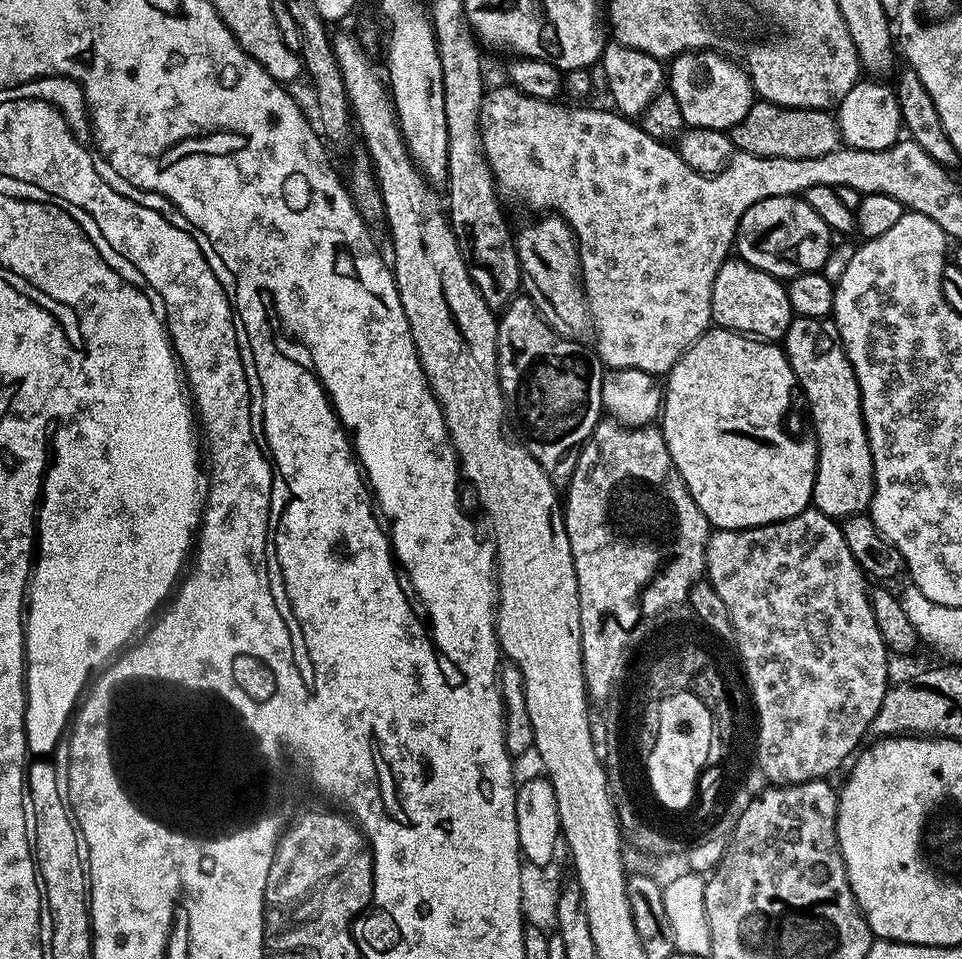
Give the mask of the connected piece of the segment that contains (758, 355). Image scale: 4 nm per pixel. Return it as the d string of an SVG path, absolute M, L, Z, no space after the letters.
M713 327L704 333L674 365L672 371L667 373L668 388L666 384L666 399L662 404L662 431L664 440L668 444L670 458L675 475L683 481L688 492L693 496L694 502L702 510L713 529L726 528L760 528L763 524L777 524L779 520L789 520L802 514L812 504L812 491L816 481L816 457L818 449L815 443L795 440L784 430L784 423L788 420L788 411L792 408L792 391L797 391L796 376L792 373L792 366L783 347L772 342L765 342L747 334L730 332L726 328Z

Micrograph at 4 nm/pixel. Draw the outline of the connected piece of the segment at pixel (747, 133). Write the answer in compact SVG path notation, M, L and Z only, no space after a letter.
M767 102L753 103L746 118L735 129L734 136L739 147L751 156L795 160L830 154L842 144L840 126L831 111L822 108L785 108Z

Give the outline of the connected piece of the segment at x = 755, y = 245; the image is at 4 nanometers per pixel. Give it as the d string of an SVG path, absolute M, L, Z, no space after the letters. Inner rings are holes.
M771 196L744 211L740 226L736 230L735 247L738 249L739 259L758 266L762 271L777 278L792 278L797 275L796 256L804 260L804 272L814 272L823 269L830 251L828 244L830 226L820 215L808 205L807 199L796 196ZM772 244L776 252L784 256L785 264L780 260L768 260L768 251Z

